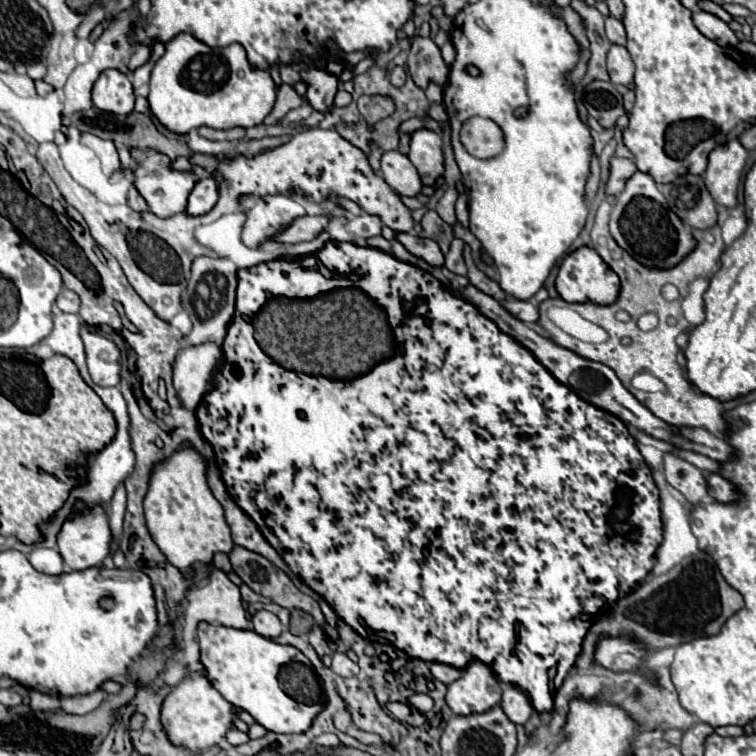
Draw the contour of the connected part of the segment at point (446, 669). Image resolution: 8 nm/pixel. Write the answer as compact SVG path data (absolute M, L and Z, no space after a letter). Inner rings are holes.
M429 663L429 671L443 685L451 685L453 681L457 681L461 677L461 671L459 669L453 669L453 667L441 665L441 663Z

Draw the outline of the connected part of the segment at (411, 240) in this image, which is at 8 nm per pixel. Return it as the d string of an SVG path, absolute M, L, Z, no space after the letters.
M401 233L401 237L395 235L395 239L401 241L405 245L405 249L411 251L415 257L427 261L431 267L443 267L445 265L445 257L433 239L425 239L425 237L413 235L413 233Z

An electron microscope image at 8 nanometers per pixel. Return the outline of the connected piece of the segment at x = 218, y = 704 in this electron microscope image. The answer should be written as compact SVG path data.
M205 669L187 673L175 689L171 689L161 703L161 725L163 733L175 747L183 747L195 755L207 751L213 745L225 741L225 733L233 727L233 719L239 709L233 707L223 695L209 683Z

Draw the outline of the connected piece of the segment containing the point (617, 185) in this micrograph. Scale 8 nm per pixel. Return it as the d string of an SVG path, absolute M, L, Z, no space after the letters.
M619 157L611 159L611 175L609 175L609 181L607 181L607 195L613 195L613 197L619 195L625 189L625 183L631 177L631 173L637 171L635 163L631 167L629 161L631 159L619 159Z

